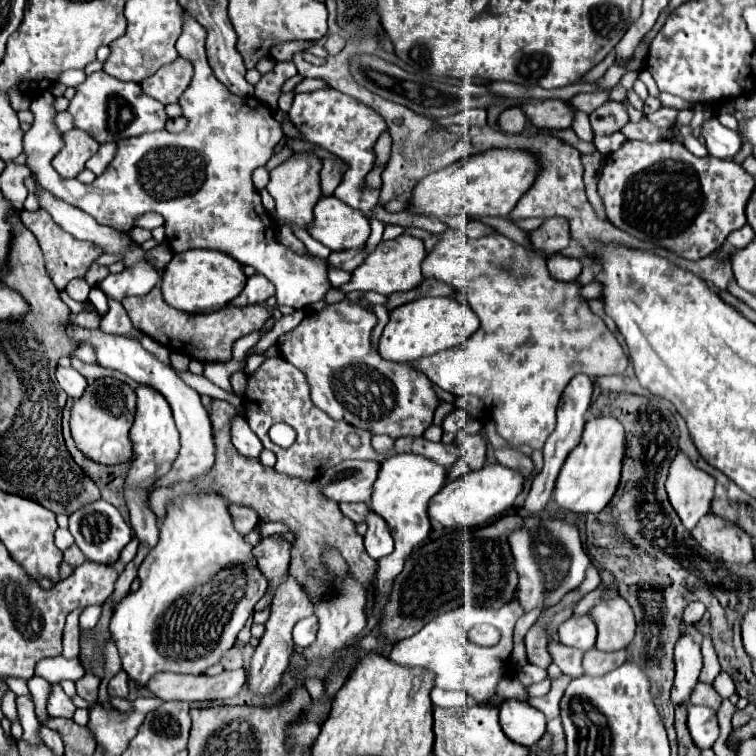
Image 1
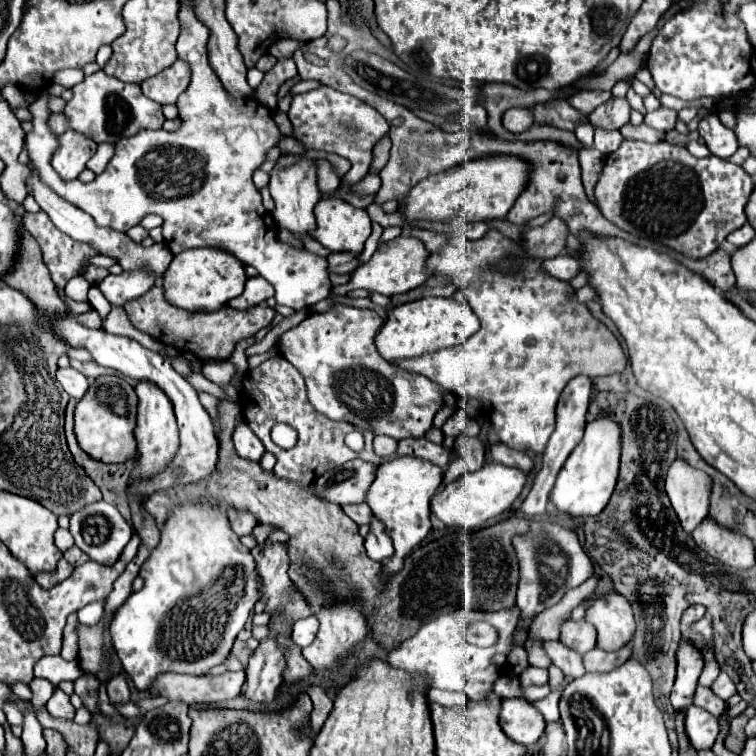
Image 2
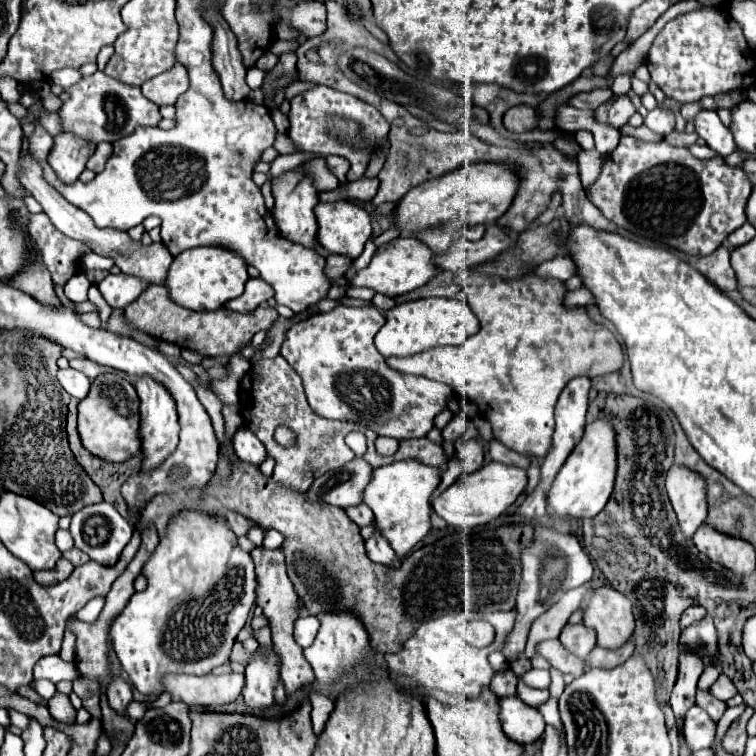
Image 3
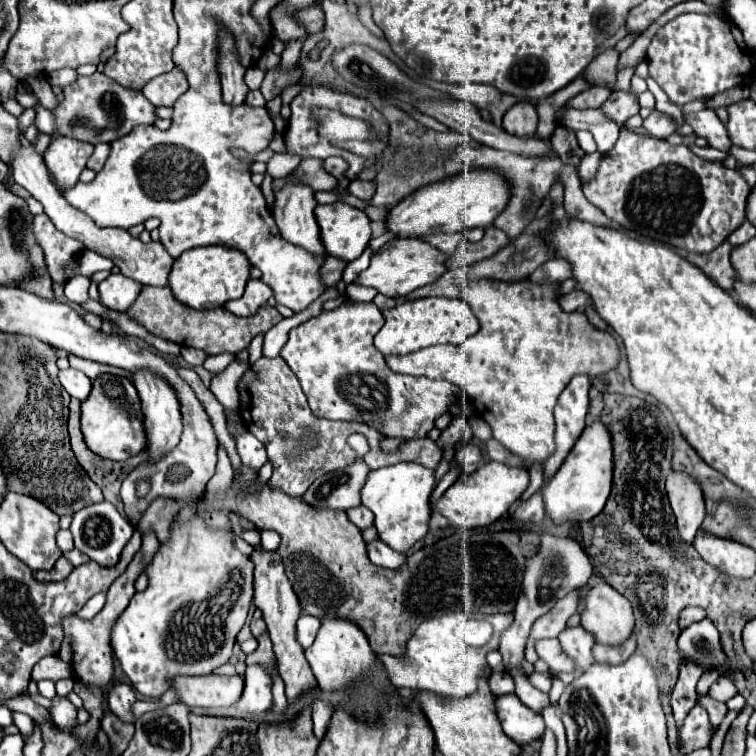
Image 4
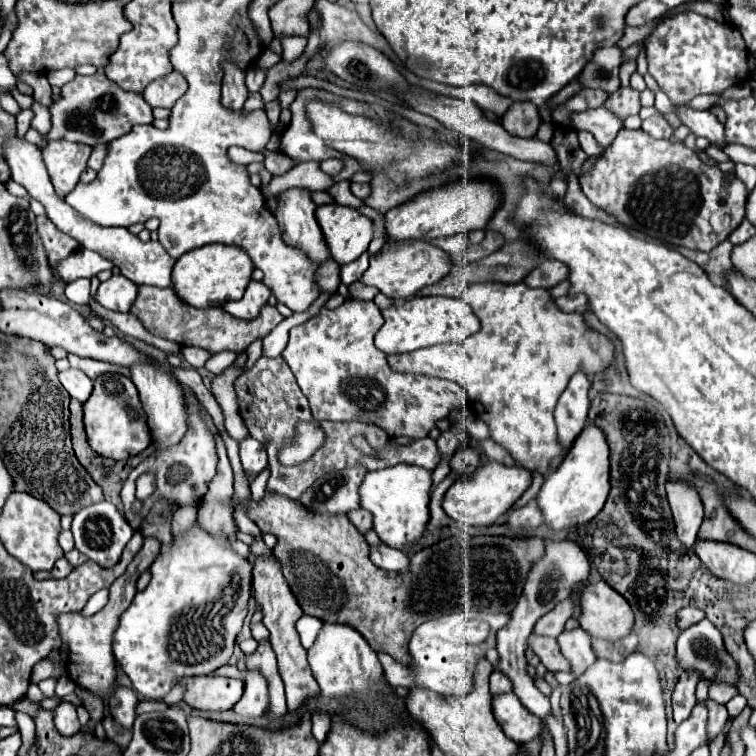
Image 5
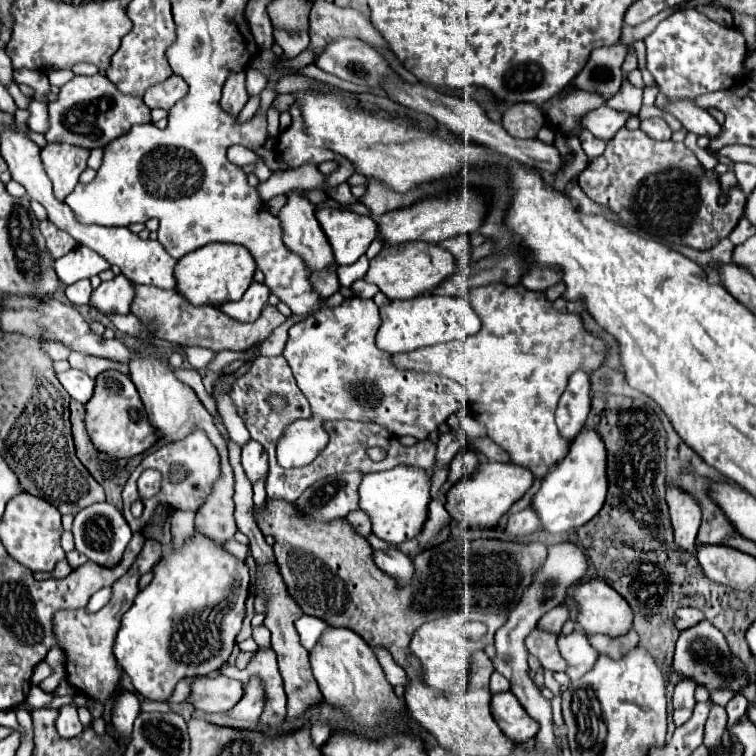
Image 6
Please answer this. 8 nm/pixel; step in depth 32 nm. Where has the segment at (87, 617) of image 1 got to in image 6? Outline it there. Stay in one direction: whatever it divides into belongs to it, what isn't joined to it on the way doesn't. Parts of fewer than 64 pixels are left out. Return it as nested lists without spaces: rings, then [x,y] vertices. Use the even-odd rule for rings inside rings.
[[[102,588],[102,590],[98,590],[98,592],[90,598],[90,602],[86,604],[86,610],[88,610],[88,612],[96,612],[96,610],[104,608],[104,606],[108,604],[110,594],[112,594],[112,590],[110,590],[110,588]]]

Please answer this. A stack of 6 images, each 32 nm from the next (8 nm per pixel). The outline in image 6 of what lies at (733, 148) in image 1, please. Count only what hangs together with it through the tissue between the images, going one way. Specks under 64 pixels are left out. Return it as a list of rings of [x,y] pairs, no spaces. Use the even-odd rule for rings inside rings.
[[[670,100],[666,106],[666,112],[674,114],[682,126],[698,136],[708,136],[708,138],[718,138],[722,132],[722,126],[716,122],[716,118],[708,112],[698,108],[692,100]]]

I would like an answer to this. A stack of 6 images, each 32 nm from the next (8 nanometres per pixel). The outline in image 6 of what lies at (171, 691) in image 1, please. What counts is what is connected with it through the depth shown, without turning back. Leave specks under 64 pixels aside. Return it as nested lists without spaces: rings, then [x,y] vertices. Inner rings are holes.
[[[198,676],[188,694],[188,702],[204,712],[228,712],[242,698],[242,682],[226,676]]]

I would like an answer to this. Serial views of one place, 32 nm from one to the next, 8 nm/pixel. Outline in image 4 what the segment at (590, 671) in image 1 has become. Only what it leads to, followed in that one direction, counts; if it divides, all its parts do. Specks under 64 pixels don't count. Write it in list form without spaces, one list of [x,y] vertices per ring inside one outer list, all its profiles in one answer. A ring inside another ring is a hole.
[[[632,634],[624,644],[620,644],[618,648],[606,648],[604,644],[594,644],[592,648],[592,656],[594,662],[604,662],[604,664],[622,664],[624,660],[628,660],[628,656],[632,656],[632,652],[636,650],[636,636]]]

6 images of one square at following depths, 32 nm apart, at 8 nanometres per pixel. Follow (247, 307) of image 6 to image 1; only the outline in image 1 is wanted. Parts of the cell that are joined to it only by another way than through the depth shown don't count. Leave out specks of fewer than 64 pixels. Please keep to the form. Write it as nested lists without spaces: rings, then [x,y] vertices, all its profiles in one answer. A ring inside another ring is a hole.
[[[254,274],[246,280],[244,290],[232,300],[234,306],[248,306],[248,304],[262,304],[266,302],[270,296],[274,296],[274,284],[262,276],[262,274]]]

